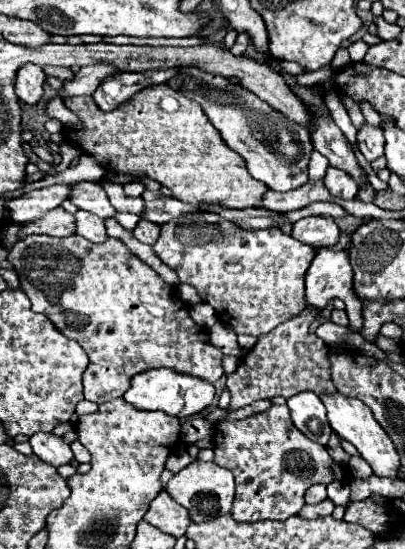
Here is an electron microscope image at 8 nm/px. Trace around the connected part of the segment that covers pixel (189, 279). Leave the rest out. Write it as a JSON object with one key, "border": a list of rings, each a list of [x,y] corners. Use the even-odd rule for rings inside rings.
{"border":[[[218,217],[216,221],[210,221],[210,223],[208,221],[164,223],[160,227],[160,237],[154,243],[154,253],[178,273],[180,283],[192,285],[202,297],[202,301],[214,307],[216,317],[220,321],[228,323],[236,333],[258,337],[258,335],[270,333],[274,327],[302,313],[302,309],[306,307],[302,281],[316,251],[310,249],[310,245],[302,245],[300,241],[294,241],[290,235],[282,233],[278,227],[250,231],[250,229],[238,227],[232,221]]]}

